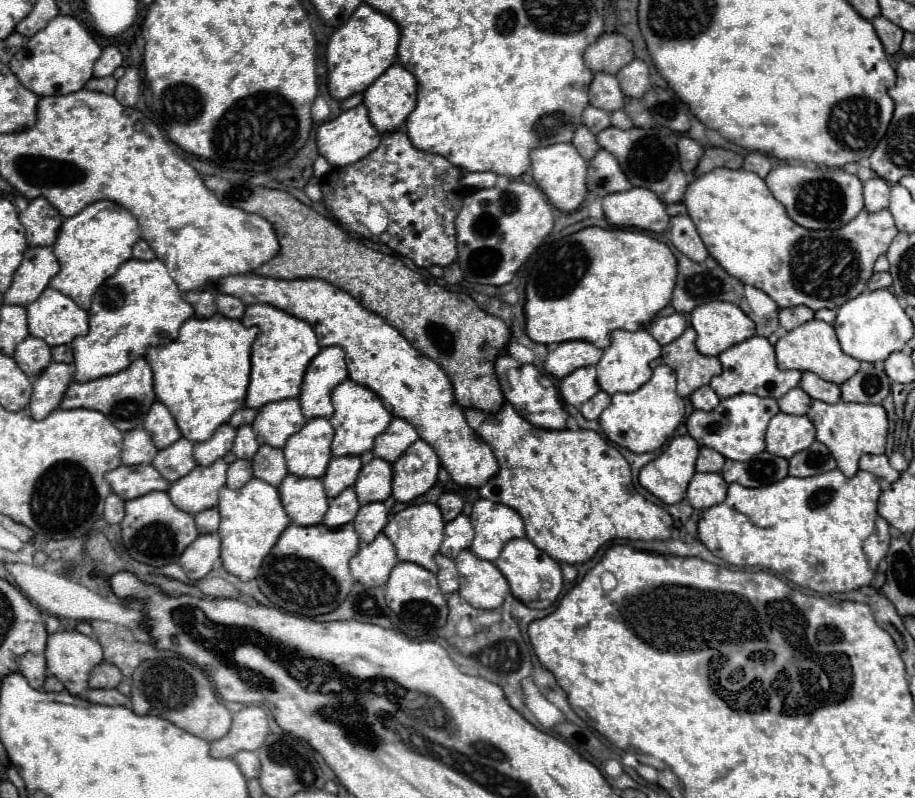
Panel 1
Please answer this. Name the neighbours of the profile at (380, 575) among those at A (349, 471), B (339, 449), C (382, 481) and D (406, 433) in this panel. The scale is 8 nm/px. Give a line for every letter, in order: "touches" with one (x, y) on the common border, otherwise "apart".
A: apart
B: apart
C: apart
D: apart

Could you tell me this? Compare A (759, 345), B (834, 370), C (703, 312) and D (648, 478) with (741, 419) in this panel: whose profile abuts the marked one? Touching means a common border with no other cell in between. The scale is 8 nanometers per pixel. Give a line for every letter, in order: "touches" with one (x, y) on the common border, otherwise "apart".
A: touches (749, 393)
B: apart
C: apart
D: touches (694, 439)

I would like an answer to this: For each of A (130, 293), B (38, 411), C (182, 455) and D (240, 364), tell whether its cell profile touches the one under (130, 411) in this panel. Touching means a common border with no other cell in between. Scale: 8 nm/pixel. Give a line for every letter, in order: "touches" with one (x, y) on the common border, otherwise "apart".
A: touches (107, 375)
B: touches (64, 392)
C: apart
D: touches (152, 377)

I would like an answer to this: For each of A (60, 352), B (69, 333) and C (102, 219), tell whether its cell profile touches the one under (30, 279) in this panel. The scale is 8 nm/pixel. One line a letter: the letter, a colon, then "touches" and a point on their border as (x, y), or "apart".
A: apart
B: touches (38, 296)
C: touches (58, 263)

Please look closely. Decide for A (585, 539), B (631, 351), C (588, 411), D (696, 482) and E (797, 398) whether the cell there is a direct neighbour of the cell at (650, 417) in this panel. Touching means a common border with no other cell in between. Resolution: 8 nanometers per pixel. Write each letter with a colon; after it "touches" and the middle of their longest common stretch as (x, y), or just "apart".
A: touches (607, 439)
B: touches (635, 389)
C: touches (605, 407)
D: apart
E: apart

